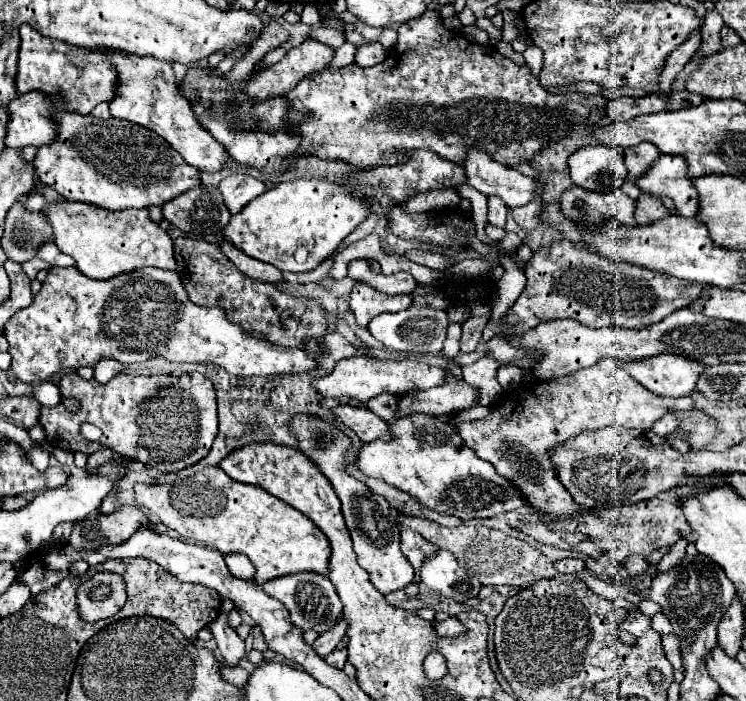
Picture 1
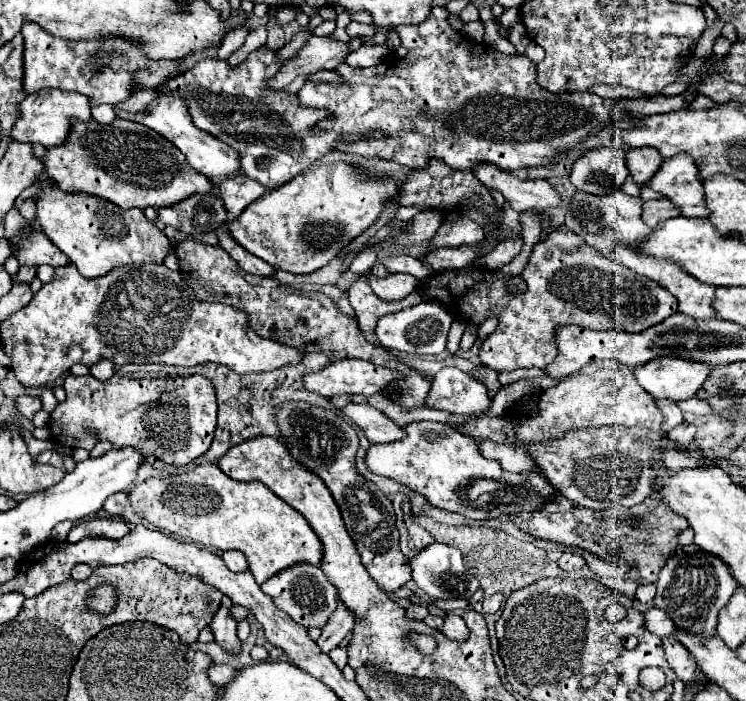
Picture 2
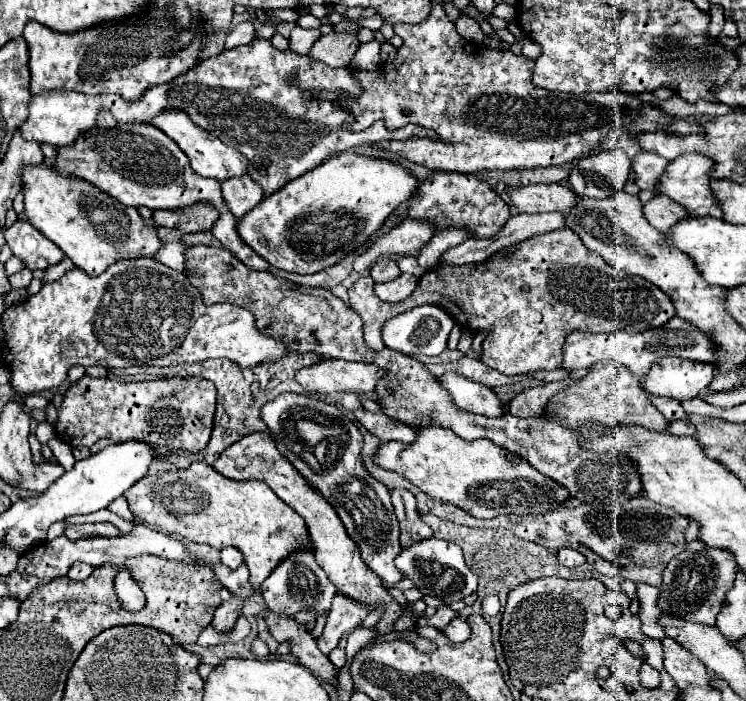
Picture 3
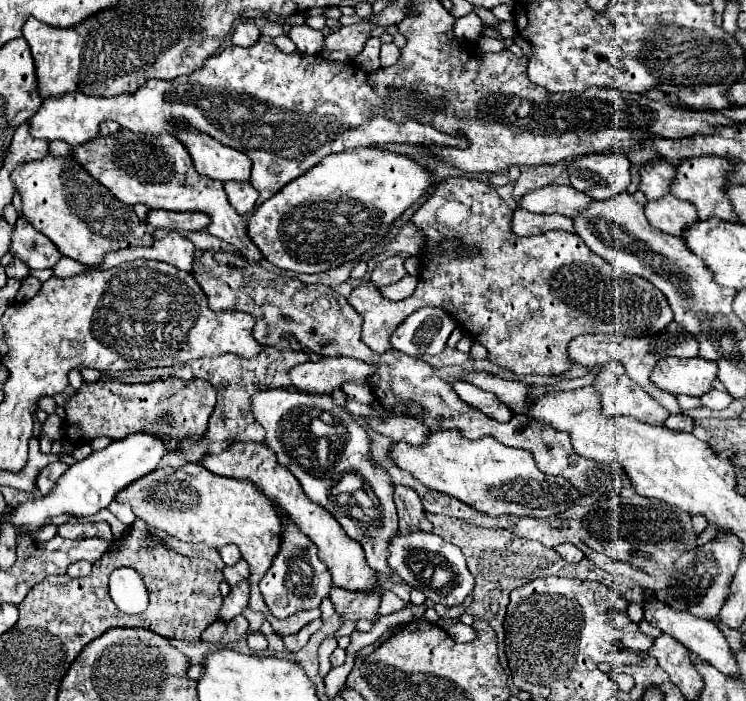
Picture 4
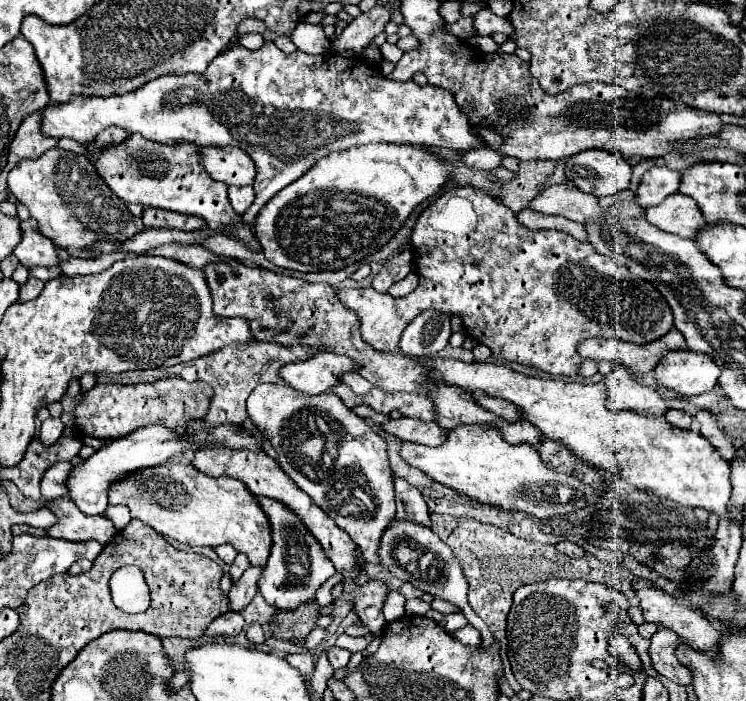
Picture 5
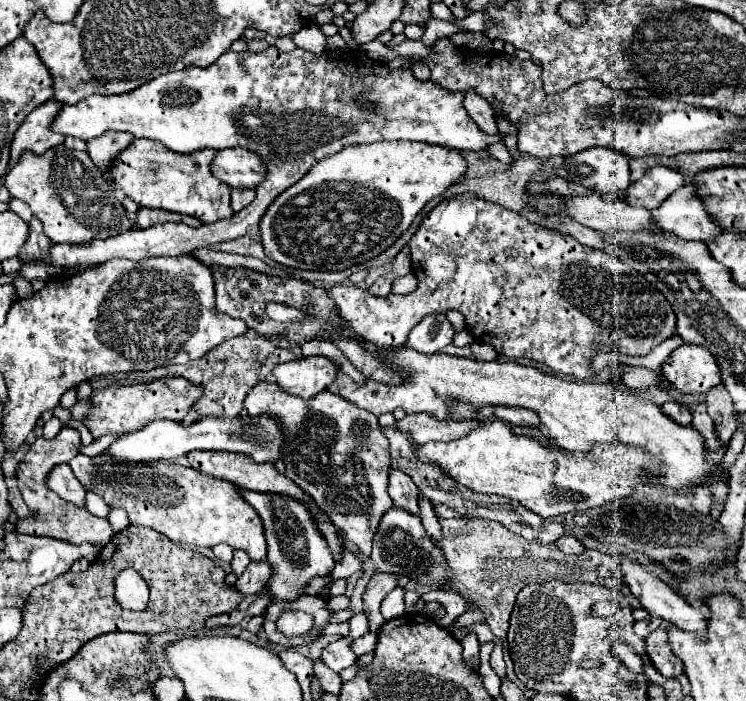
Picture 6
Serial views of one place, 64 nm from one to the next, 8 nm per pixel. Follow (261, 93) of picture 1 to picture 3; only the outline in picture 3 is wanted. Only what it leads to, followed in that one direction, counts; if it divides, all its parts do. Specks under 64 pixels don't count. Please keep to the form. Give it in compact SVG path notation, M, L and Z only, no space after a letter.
M332 32L320 36L320 40L310 50L310 56L332 68L338 68L348 66L358 48L360 48L358 32Z

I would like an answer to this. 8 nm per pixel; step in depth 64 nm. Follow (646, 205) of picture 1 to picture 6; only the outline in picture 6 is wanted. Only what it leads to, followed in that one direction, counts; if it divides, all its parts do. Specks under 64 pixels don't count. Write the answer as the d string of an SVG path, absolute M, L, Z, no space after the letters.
M684 184L670 194L664 204L652 210L652 218L674 236L684 240L710 240L716 238L724 228L706 212L704 200L700 200L694 184Z

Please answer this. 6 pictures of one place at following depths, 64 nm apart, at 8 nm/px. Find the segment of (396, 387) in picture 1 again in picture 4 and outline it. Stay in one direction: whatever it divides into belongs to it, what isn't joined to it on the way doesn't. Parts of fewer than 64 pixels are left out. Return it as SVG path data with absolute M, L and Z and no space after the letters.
M324 356L318 362L304 362L292 372L288 378L292 380L294 388L308 392L308 394L330 394L334 388L342 386L344 382L366 382L366 378L374 372L370 364L354 358L332 358Z

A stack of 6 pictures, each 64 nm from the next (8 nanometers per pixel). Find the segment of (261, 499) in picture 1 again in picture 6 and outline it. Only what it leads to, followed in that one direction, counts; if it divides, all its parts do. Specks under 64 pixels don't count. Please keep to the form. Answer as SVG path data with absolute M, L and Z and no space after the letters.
M78 454L70 468L84 488L90 488L104 498L108 506L118 506L128 512L130 524L148 526L176 544L216 546L220 542L248 552L252 560L266 560L264 530L260 516L248 508L238 496L238 488L222 478L202 474L188 466L152 462L152 464L124 464L112 462L94 464L94 458Z

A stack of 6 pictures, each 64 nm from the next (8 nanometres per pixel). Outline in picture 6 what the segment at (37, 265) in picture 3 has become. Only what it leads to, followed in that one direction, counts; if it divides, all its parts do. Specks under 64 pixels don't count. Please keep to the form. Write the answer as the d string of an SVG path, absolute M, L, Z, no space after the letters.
M36 216L30 220L30 236L20 252L20 258L24 258L26 262L30 260L38 260L38 258L46 258L48 250L52 246L52 242L48 240L48 236L44 236L44 226L40 224L40 220L36 220Z

